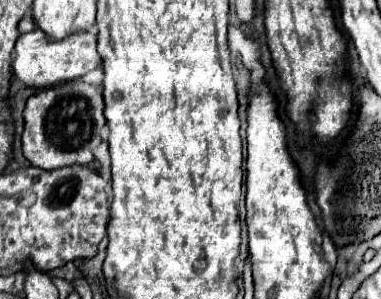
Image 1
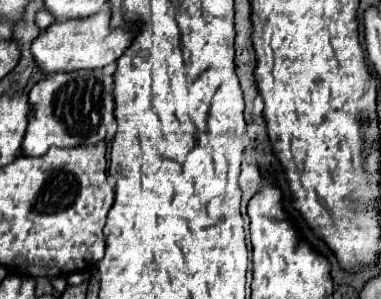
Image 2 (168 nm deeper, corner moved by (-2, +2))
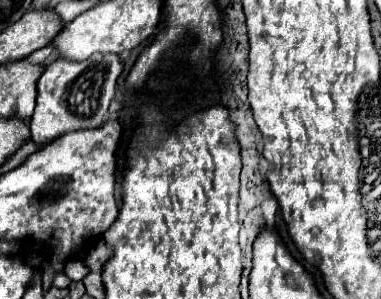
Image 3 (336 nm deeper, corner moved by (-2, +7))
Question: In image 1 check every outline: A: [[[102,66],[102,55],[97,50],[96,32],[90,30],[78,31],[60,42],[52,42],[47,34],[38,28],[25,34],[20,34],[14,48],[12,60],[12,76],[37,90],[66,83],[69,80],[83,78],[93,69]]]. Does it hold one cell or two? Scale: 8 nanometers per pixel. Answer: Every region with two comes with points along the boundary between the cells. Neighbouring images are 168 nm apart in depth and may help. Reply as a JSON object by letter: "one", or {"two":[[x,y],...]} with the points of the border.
{"A":"one"}

